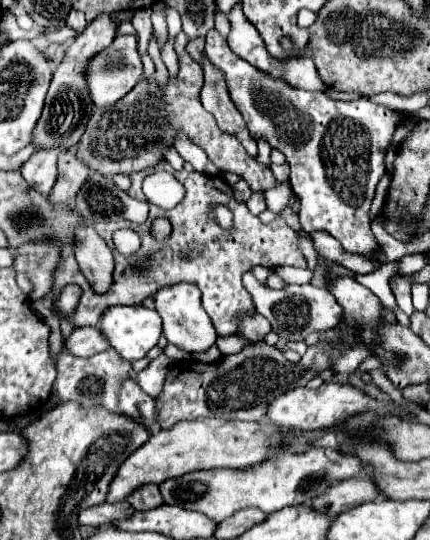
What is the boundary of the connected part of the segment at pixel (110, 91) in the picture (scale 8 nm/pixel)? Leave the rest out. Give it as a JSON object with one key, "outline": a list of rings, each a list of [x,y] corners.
{"outline":[[[116,36],[114,42],[98,52],[94,58],[88,60],[88,68],[86,68],[86,86],[90,90],[90,98],[94,106],[110,106],[116,100],[120,100],[122,96],[126,96],[126,92],[130,92],[130,88],[134,88],[134,84],[140,80],[142,76],[142,62],[140,62],[140,54],[136,50],[136,36]]]}

